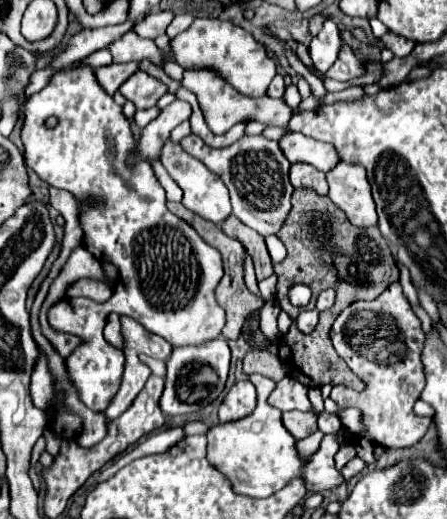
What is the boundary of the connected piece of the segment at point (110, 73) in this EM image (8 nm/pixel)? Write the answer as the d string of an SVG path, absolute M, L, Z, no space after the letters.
M131 61L131 63L111 63L111 65L95 69L95 77L97 77L99 85L109 95L113 95L137 69L139 69L139 63L135 63L135 61Z

